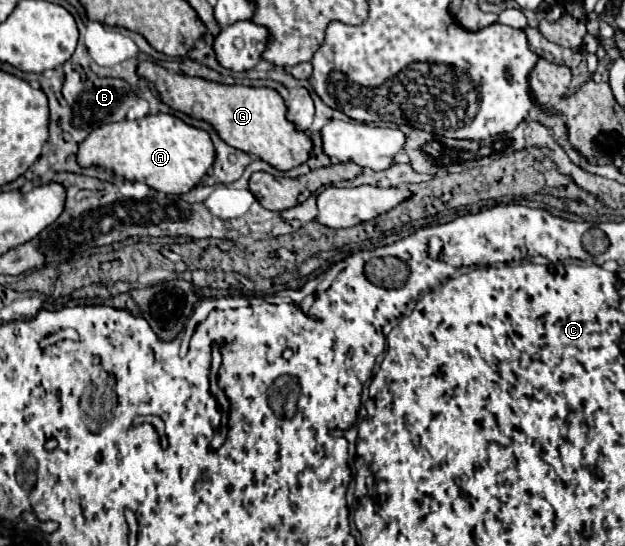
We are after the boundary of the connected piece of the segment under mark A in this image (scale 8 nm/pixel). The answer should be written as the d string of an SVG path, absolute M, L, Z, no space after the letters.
M171 113L145 115L135 121L117 121L101 125L79 143L77 161L81 167L103 167L129 179L141 181L151 189L171 195L191 191L215 163L215 147L209 133L201 127L187 125Z

